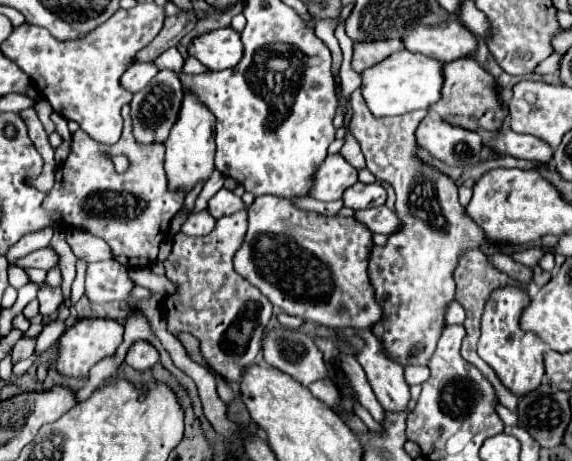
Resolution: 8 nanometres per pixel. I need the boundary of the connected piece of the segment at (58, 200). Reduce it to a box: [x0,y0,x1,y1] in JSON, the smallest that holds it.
[44,104,184,270]

